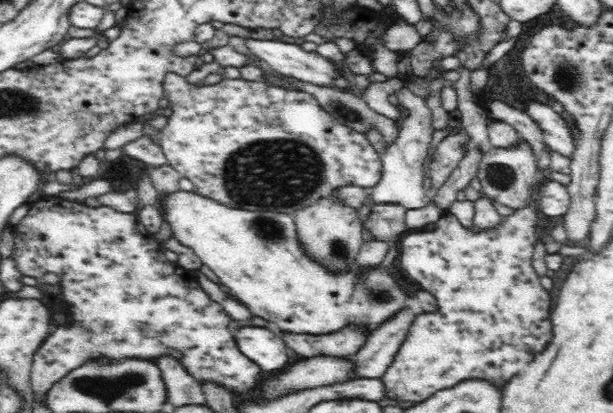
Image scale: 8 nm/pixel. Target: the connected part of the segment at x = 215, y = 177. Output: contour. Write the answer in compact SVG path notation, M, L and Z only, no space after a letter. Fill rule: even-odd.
M168 73L166 75L165 81L163 83L163 97L169 101L169 107L172 110L172 114L167 119L167 124L163 129L159 131L159 144L162 148L163 154L166 156L167 163L170 164L176 171L180 172L181 177L186 177L186 179L190 179L192 183L195 185L195 192L203 195L204 197L215 199L220 203L224 203L224 205L228 205L228 207L243 209L246 211L274 211L274 212L285 212L286 215L293 215L296 211L302 211L304 207L310 207L310 205L314 205L314 203L318 203L318 199L326 199L327 196L334 195L334 193L340 189L340 187L346 187L348 185L355 185L356 187L363 187L371 189L374 185L378 185L380 183L380 179L382 179L382 171L383 165L381 160L381 155L373 148L373 141L371 138L367 138L364 132L353 130L348 126L342 125L340 121L334 119L332 114L328 113L328 111L322 108L318 99L314 97L314 95L310 93L306 93L303 91L298 91L290 88L284 88L284 86L276 86L270 85L268 82L264 81L245 81L244 79L228 79L226 78L221 83L216 83L213 85L205 85L205 84L197 84L190 83L186 77L182 77L180 75L176 75L174 73Z

